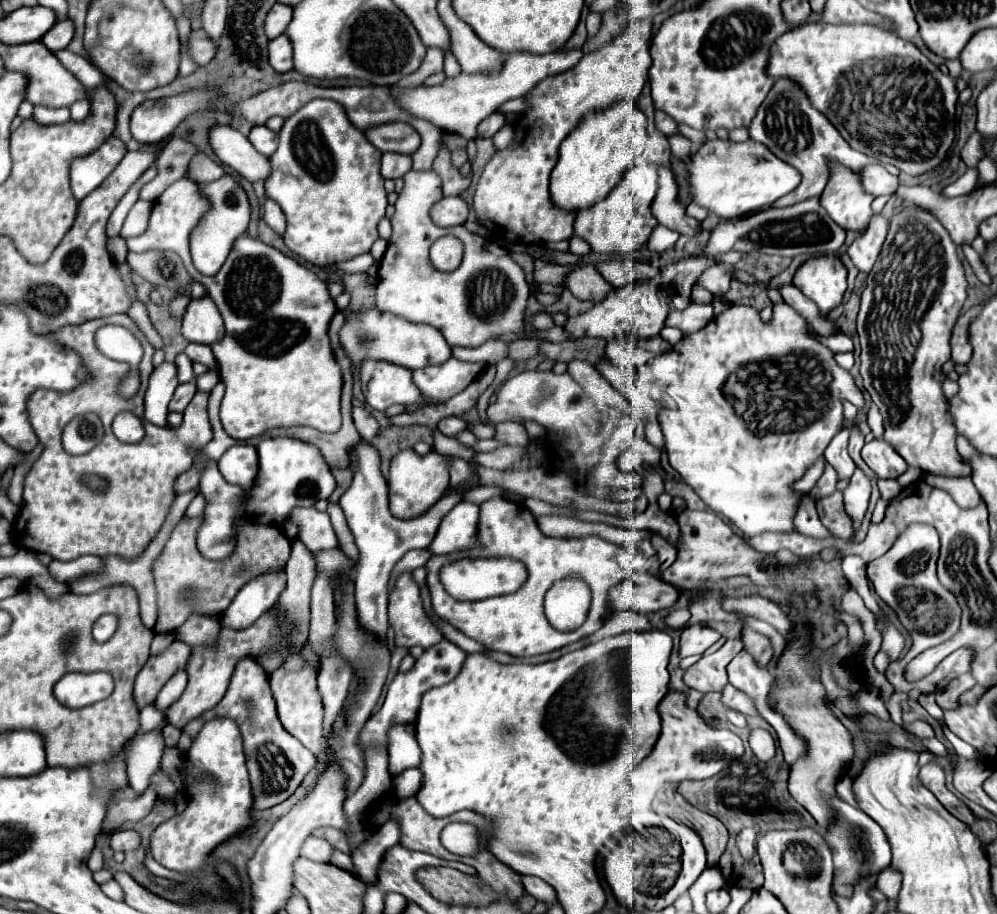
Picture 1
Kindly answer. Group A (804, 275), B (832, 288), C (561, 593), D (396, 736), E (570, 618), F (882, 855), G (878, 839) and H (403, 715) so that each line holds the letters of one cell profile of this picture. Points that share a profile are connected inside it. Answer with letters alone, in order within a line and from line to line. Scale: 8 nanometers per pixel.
A B
C E
D
F G
H

